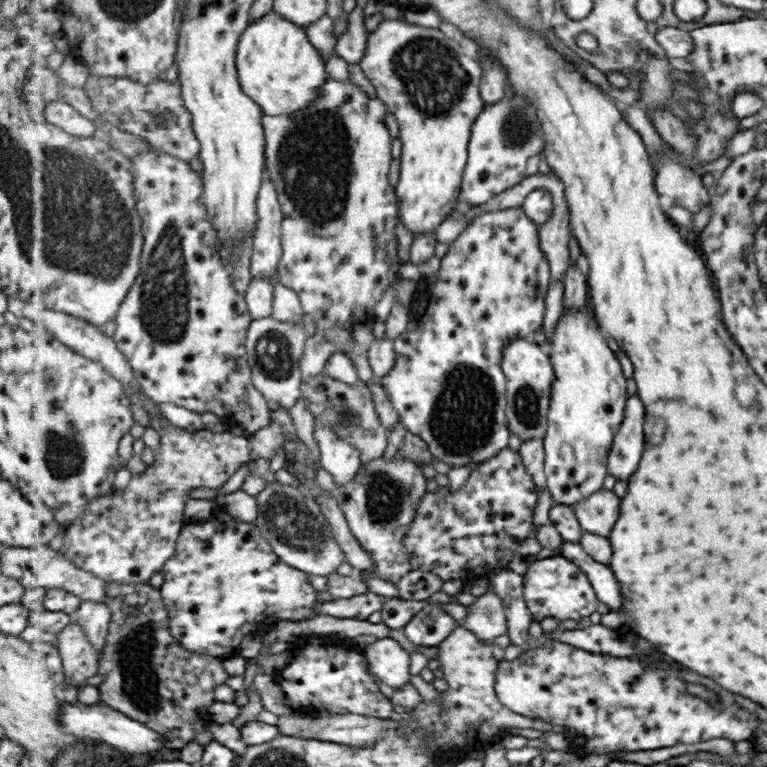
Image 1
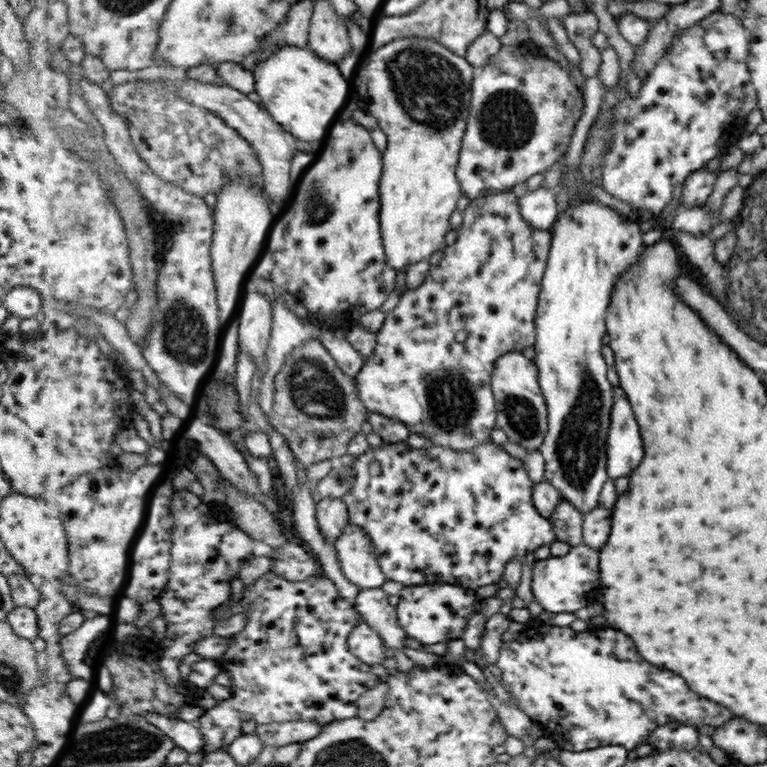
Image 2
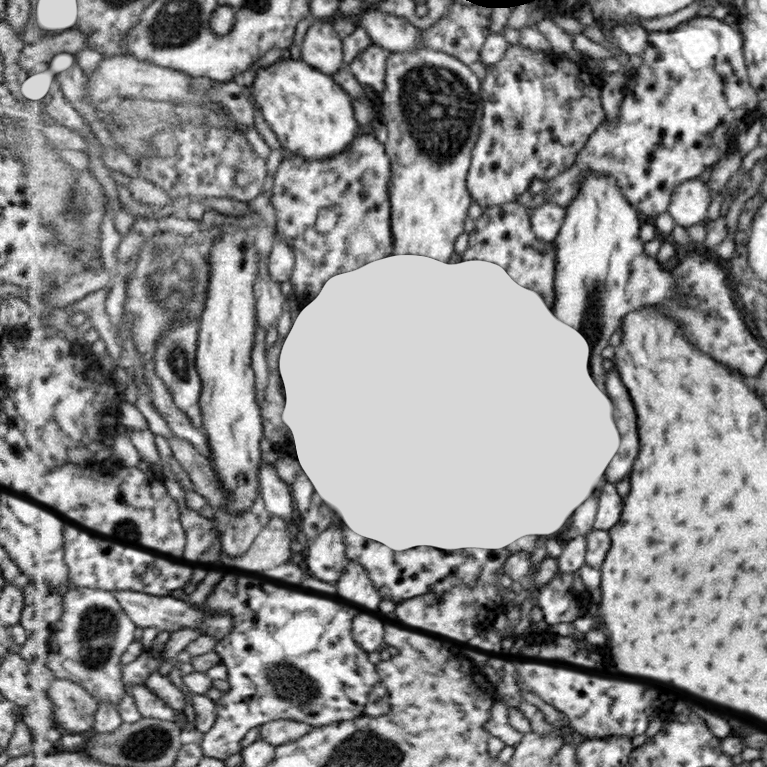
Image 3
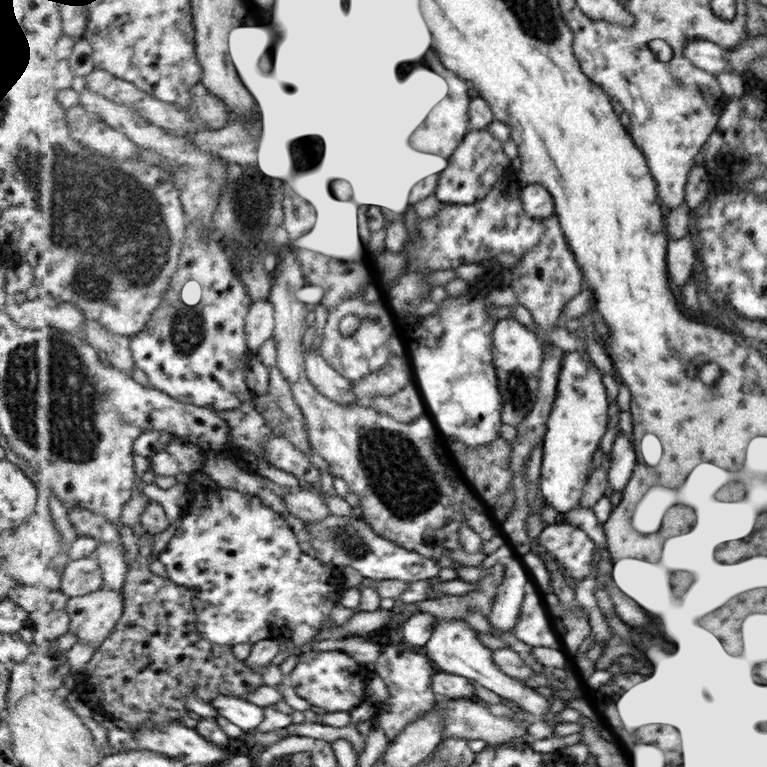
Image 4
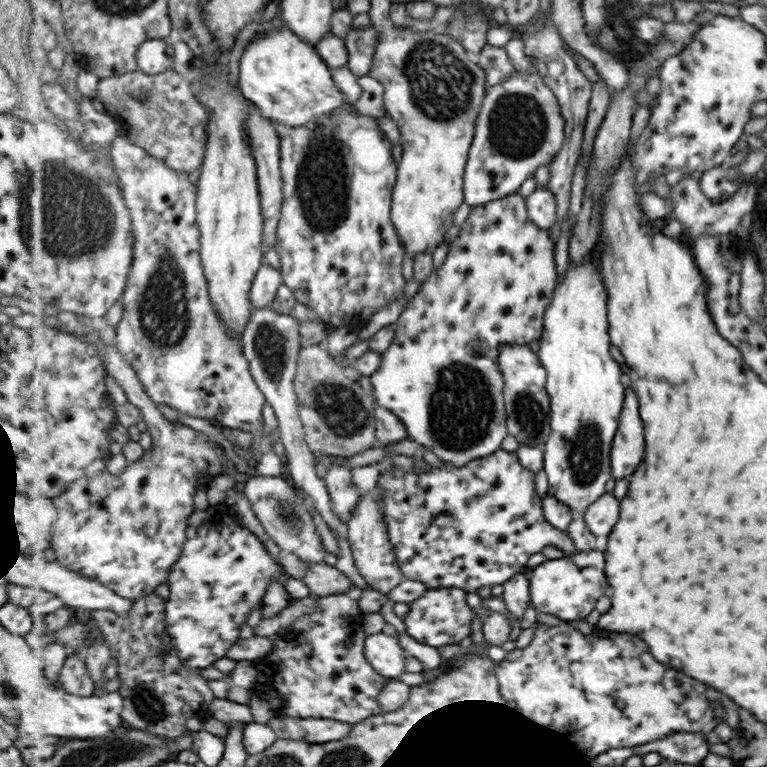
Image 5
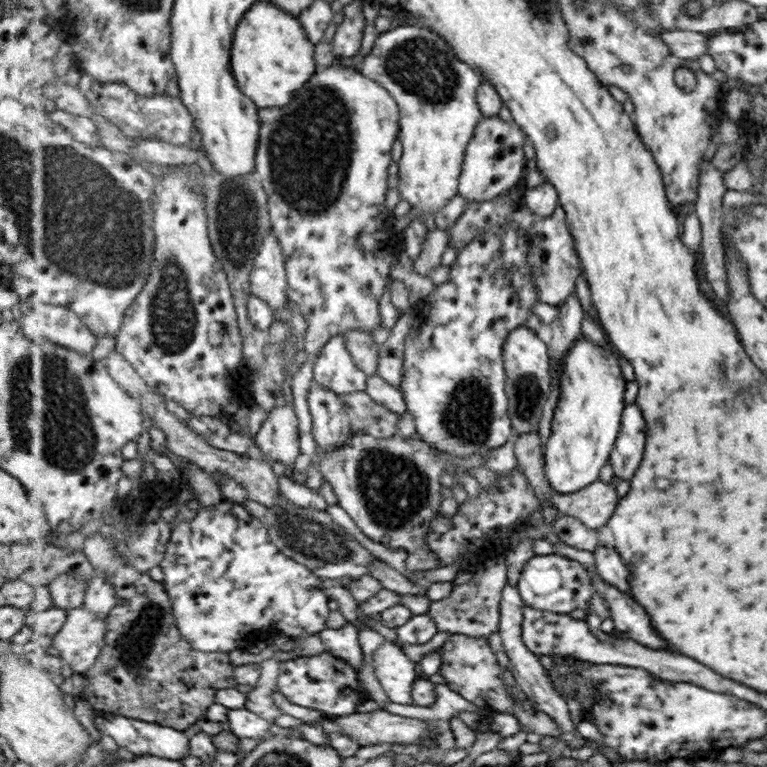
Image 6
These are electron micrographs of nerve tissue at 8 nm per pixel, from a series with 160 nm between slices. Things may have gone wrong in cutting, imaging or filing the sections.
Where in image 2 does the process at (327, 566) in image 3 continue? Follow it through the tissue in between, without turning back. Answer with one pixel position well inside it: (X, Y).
(333, 515)

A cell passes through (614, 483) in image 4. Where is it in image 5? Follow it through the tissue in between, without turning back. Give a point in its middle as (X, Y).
(629, 452)

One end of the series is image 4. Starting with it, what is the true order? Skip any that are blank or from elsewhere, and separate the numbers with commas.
4, 6, 1, 5, 2, 3

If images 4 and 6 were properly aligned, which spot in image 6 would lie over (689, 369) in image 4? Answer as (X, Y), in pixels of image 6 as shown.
(696, 366)

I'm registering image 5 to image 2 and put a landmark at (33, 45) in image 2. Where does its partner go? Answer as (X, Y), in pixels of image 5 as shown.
(28, 43)

